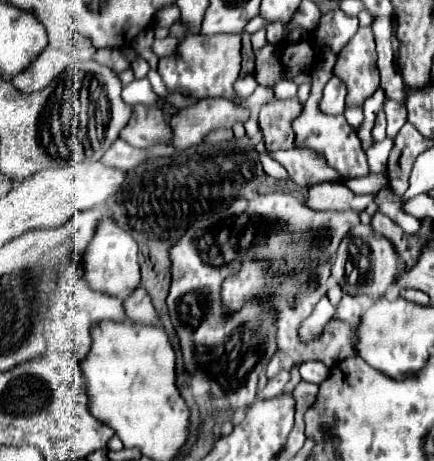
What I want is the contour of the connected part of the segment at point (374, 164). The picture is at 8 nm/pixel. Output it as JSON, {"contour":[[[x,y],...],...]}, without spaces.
{"contour":[[[386,137],[382,142],[375,142],[373,147],[366,152],[370,172],[384,173],[386,171],[388,157],[393,144],[394,139]]]}

